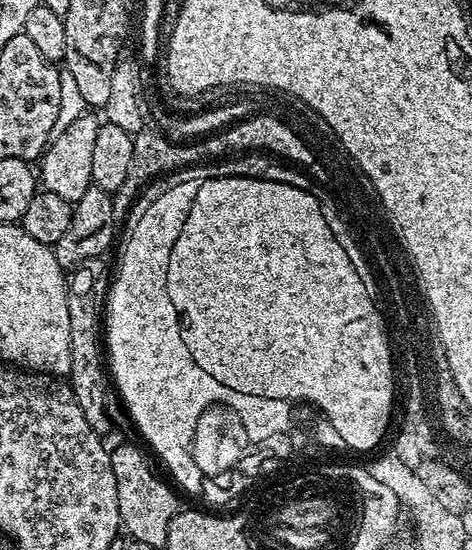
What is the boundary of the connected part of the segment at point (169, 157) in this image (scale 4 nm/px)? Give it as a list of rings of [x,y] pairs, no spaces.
[[[256,119],[256,122],[237,127],[236,131],[218,131],[207,137],[197,138],[195,141],[170,139],[155,126],[145,125],[138,134],[132,137],[134,157],[130,157],[130,170],[126,172],[126,181],[122,181],[120,188],[111,194],[112,203],[118,209],[132,208],[149,183],[171,176],[174,171],[183,171],[186,167],[195,167],[228,157],[228,147],[232,147],[232,143],[236,143],[236,147],[245,147],[247,152],[267,152],[272,157],[281,155],[284,158],[281,160],[292,165],[300,165],[296,163],[311,164],[313,162],[308,148],[301,146],[291,131],[285,130],[280,123],[273,122],[273,119]]]

